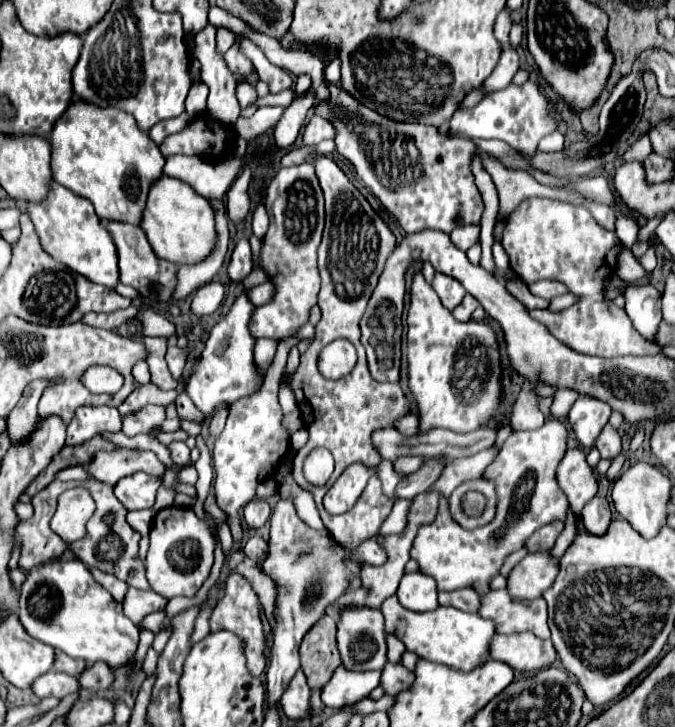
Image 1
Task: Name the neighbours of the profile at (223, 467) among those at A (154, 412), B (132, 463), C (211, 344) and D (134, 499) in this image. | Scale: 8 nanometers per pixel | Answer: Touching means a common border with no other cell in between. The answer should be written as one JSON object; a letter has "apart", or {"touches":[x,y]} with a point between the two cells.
{"A":"apart","B":"apart","C":{"touches":[246,395]},"D":"apart"}

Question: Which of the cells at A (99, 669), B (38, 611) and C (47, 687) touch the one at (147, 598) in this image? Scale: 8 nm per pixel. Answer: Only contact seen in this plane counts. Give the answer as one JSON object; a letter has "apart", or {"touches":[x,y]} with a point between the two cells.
{"A":"apart","B":{"touches":[126,615]},"C":"apart"}

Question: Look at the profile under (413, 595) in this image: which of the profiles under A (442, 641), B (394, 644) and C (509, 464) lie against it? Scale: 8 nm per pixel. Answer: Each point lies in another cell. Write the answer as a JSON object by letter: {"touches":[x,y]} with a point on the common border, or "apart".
{"A":{"touches":[413,610]},"B":"apart","C":{"touches":[432,578]}}

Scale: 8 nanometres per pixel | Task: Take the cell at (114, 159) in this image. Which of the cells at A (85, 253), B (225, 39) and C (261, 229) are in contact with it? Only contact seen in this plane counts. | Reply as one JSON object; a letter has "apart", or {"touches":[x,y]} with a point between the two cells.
{"A":{"touches":[84,198]},"B":"apart","C":"apart"}

